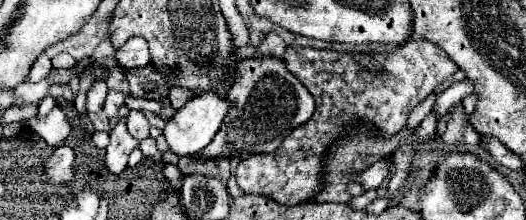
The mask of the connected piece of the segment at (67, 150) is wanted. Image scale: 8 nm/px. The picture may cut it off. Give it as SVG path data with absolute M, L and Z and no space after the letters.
M61 145L53 151L53 155L45 163L45 175L49 177L51 183L67 187L73 177L73 161L75 161L75 151L69 145Z

